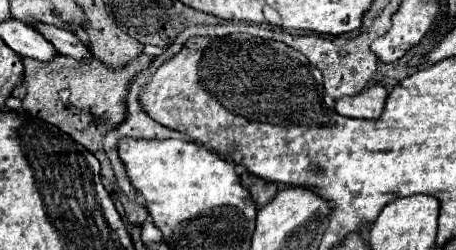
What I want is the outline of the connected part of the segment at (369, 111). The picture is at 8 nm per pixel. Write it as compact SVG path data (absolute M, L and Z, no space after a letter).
M375 84L371 88L365 88L357 96L347 96L335 102L335 110L339 114L347 114L351 118L367 118L367 120L377 120L383 114L385 108L385 86Z

